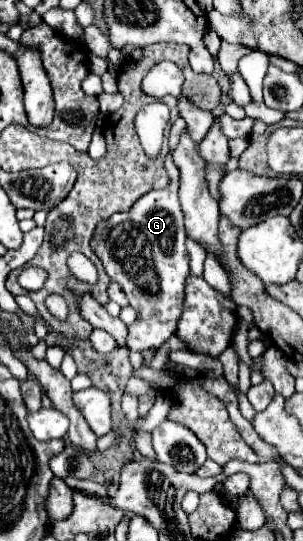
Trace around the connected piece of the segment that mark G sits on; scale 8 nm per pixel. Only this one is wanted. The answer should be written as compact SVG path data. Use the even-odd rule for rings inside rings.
M178 118L172 124L172 132L169 135L170 152L164 166L170 174L170 184L162 190L152 190L144 194L128 212L112 214L108 220L100 222L94 232L92 240L94 252L102 260L108 276L114 282L118 282L126 292L130 306L134 306L138 312L136 322L128 326L126 346L129 350L142 352L148 348L162 346L176 332L176 322L182 314L184 282L188 276L190 258L186 250L184 214L178 200L178 168L172 160L171 151L176 148L178 136L182 136L185 128L185 121Z

